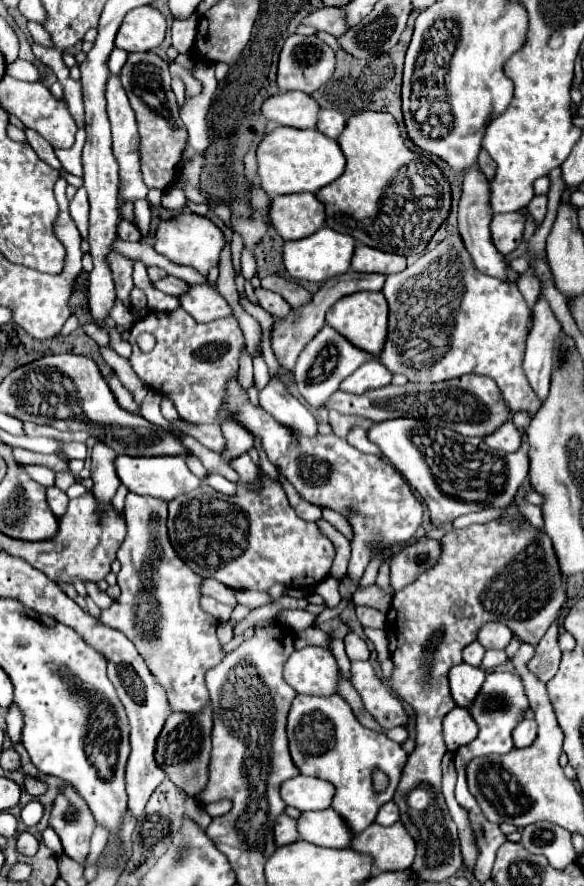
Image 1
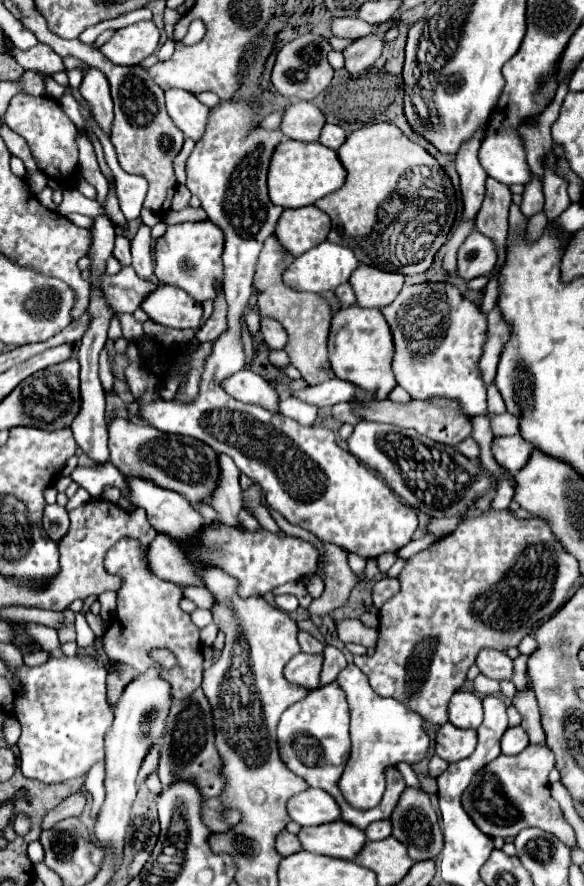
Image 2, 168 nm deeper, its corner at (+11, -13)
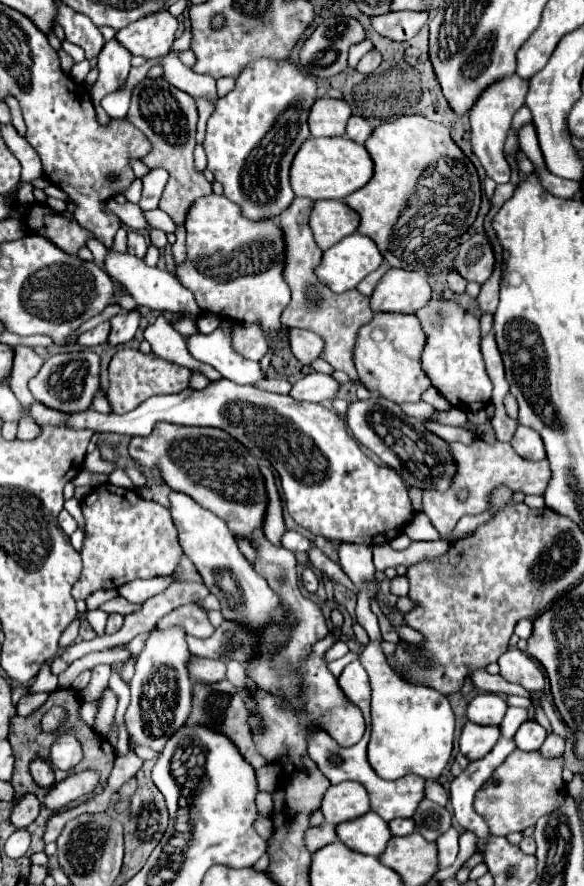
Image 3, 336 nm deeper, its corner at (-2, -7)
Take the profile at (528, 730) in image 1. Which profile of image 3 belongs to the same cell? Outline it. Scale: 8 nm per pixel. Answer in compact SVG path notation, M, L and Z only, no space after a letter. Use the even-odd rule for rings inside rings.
M527 720L519 726L517 734L515 734L515 742L517 742L517 748L521 750L539 750L541 744L545 742L547 738L547 732L541 724L537 724L535 720Z

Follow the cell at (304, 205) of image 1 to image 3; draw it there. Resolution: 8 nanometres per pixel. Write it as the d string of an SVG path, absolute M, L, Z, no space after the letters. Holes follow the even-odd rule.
M317 200L311 214L311 230L321 250L331 248L359 226L359 214L343 200Z

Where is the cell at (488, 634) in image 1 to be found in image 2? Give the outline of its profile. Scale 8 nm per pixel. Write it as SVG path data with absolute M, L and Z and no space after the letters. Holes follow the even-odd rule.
M482 648L476 658L476 666L484 676L494 680L504 680L512 676L512 660L502 650Z

